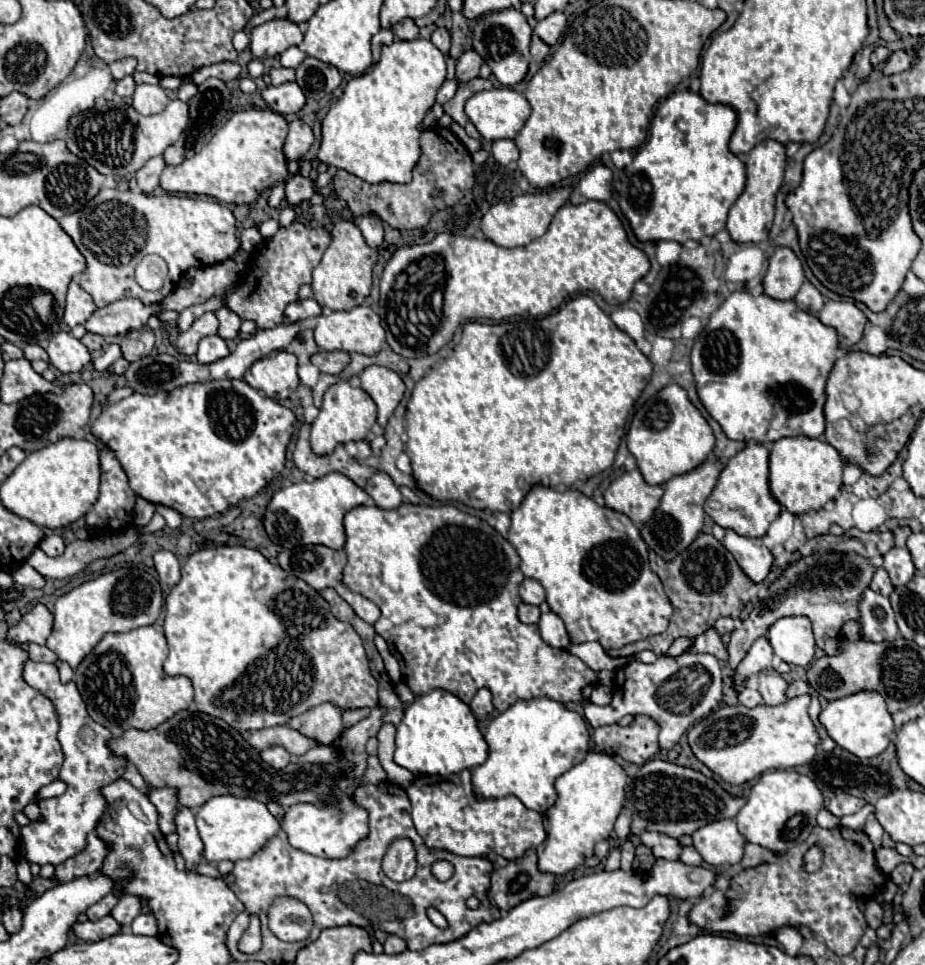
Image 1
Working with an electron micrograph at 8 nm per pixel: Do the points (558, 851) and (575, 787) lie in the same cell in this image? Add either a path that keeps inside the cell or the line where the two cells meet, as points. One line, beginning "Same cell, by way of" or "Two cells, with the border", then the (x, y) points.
Same cell, by way of (568, 832), (578, 812)

